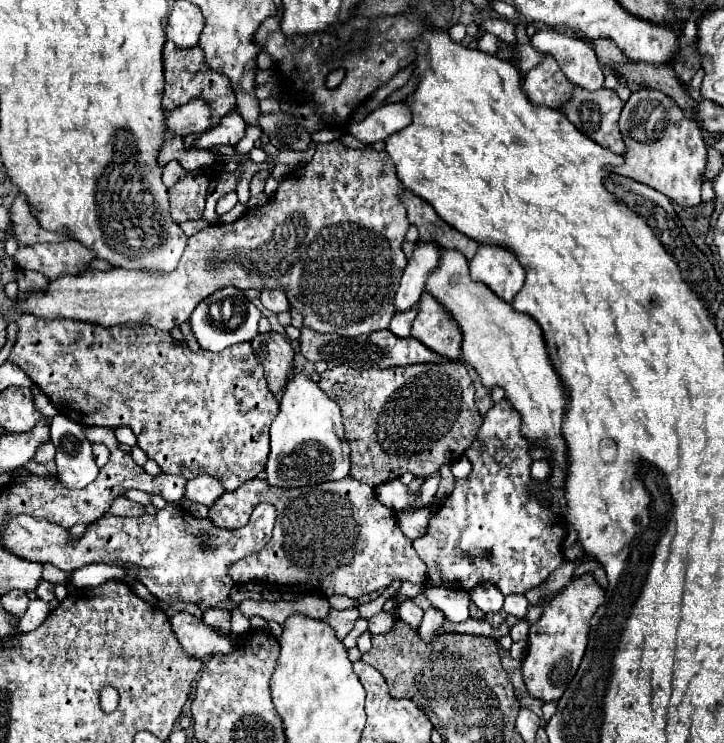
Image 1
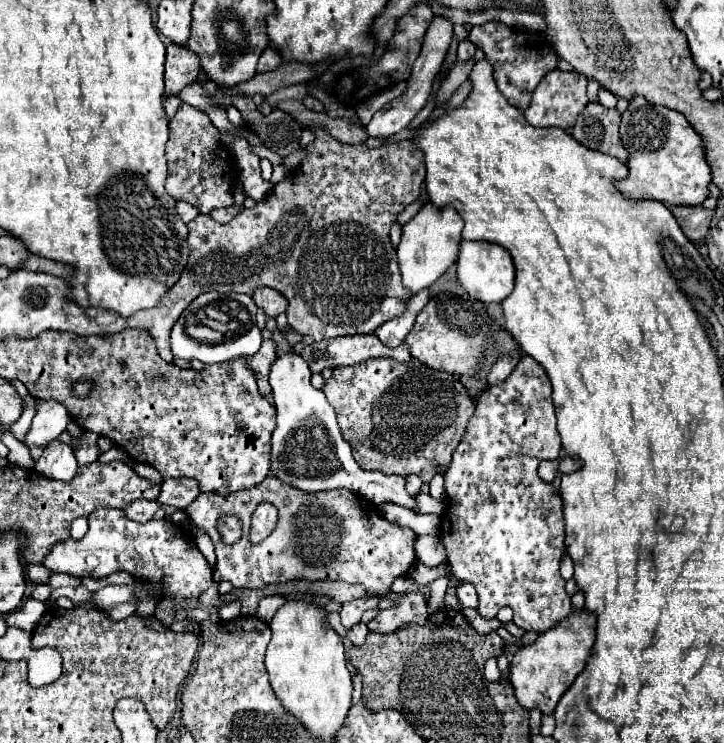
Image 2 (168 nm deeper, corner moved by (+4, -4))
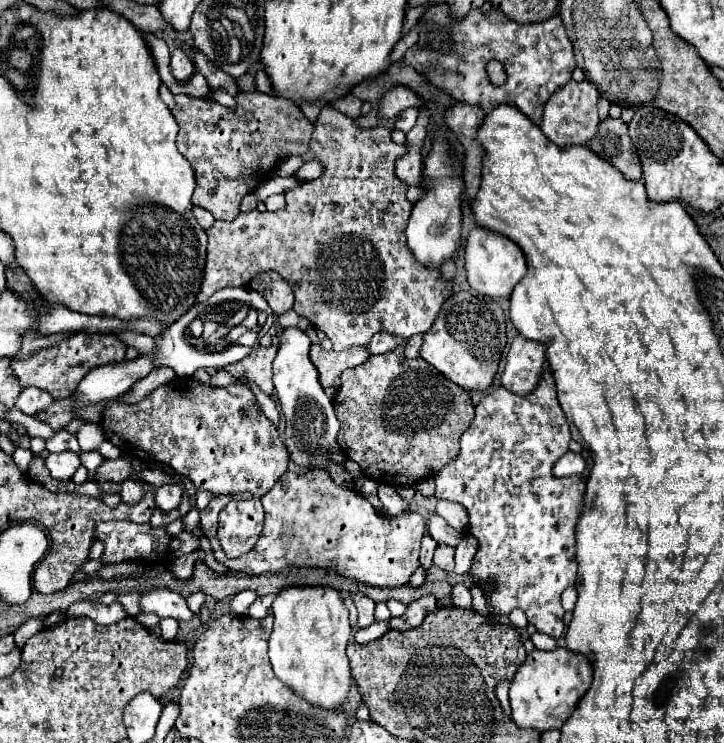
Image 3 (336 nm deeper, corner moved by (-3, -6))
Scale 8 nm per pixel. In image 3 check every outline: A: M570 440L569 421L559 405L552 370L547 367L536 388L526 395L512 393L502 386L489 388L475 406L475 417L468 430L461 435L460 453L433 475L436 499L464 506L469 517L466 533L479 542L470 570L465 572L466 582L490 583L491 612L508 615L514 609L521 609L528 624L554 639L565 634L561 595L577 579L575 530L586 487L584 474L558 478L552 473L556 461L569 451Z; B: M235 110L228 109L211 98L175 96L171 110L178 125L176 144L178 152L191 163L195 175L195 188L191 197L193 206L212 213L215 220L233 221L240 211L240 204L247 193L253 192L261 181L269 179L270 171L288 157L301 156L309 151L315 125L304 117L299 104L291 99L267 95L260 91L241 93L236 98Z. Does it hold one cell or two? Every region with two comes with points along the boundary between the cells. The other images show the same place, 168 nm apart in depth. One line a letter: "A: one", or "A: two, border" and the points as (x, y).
A: one
B: one

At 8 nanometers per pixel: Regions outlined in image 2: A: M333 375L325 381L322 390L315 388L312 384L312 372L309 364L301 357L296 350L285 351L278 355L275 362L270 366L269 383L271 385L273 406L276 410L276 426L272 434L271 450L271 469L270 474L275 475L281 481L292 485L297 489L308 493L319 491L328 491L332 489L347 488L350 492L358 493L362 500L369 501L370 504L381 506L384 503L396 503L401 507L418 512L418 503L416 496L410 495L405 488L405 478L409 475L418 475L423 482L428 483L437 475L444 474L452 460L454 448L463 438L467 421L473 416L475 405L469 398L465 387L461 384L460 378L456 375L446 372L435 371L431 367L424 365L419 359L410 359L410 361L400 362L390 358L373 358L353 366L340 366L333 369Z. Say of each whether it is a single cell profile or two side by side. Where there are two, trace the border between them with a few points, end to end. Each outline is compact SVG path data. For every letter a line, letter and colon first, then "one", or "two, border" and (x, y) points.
A: two, border (322, 389), (354, 460), (364, 470), (405, 477)

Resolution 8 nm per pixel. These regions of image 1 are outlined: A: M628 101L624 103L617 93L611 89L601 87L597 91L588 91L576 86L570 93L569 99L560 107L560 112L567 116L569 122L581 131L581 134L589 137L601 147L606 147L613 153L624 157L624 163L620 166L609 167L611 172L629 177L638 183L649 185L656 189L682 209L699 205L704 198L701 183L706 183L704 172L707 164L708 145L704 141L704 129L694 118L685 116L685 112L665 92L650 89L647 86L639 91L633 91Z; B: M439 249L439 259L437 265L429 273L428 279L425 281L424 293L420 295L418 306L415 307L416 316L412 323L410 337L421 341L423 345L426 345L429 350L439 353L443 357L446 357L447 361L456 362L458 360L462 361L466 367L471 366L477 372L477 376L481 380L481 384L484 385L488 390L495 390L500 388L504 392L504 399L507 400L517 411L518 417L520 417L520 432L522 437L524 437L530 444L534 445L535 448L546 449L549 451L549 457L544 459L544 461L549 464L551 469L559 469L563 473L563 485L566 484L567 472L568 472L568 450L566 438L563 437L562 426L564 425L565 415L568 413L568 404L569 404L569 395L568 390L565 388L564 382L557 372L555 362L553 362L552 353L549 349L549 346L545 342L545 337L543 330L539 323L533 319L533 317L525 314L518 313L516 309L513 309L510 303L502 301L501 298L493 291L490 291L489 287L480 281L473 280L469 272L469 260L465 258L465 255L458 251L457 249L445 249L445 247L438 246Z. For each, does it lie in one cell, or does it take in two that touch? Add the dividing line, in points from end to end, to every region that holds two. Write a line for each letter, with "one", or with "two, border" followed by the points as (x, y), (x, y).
A: two, border (624, 103), (617, 119), (617, 126), (625, 148), (622, 156)
B: two, border (424, 292), (428, 292), (438, 302), (460, 332), (460, 359)

